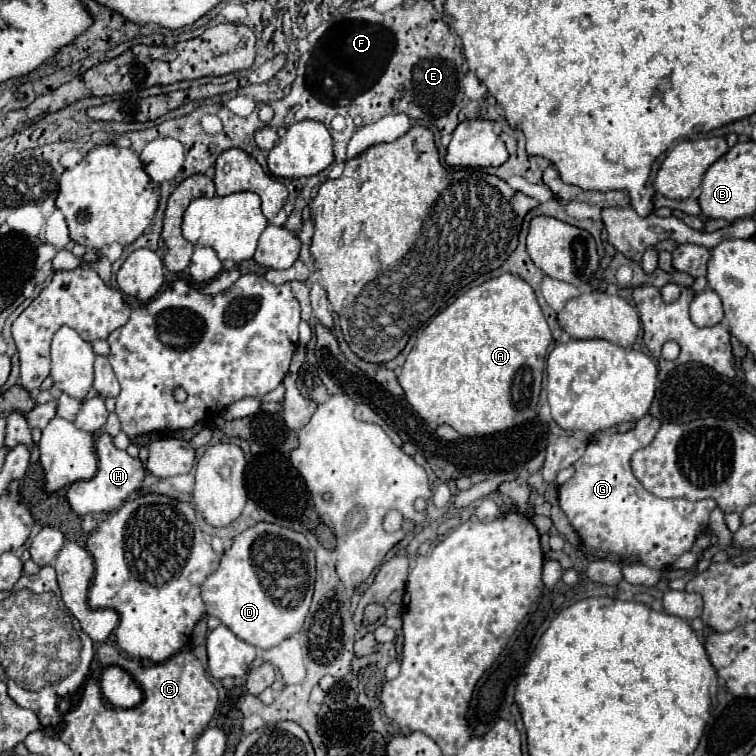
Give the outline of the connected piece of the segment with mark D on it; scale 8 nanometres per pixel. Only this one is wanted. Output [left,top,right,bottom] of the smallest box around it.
[202,523,314,651]

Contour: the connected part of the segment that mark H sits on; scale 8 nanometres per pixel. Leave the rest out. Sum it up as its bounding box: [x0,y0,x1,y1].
[66,433,144,515]

